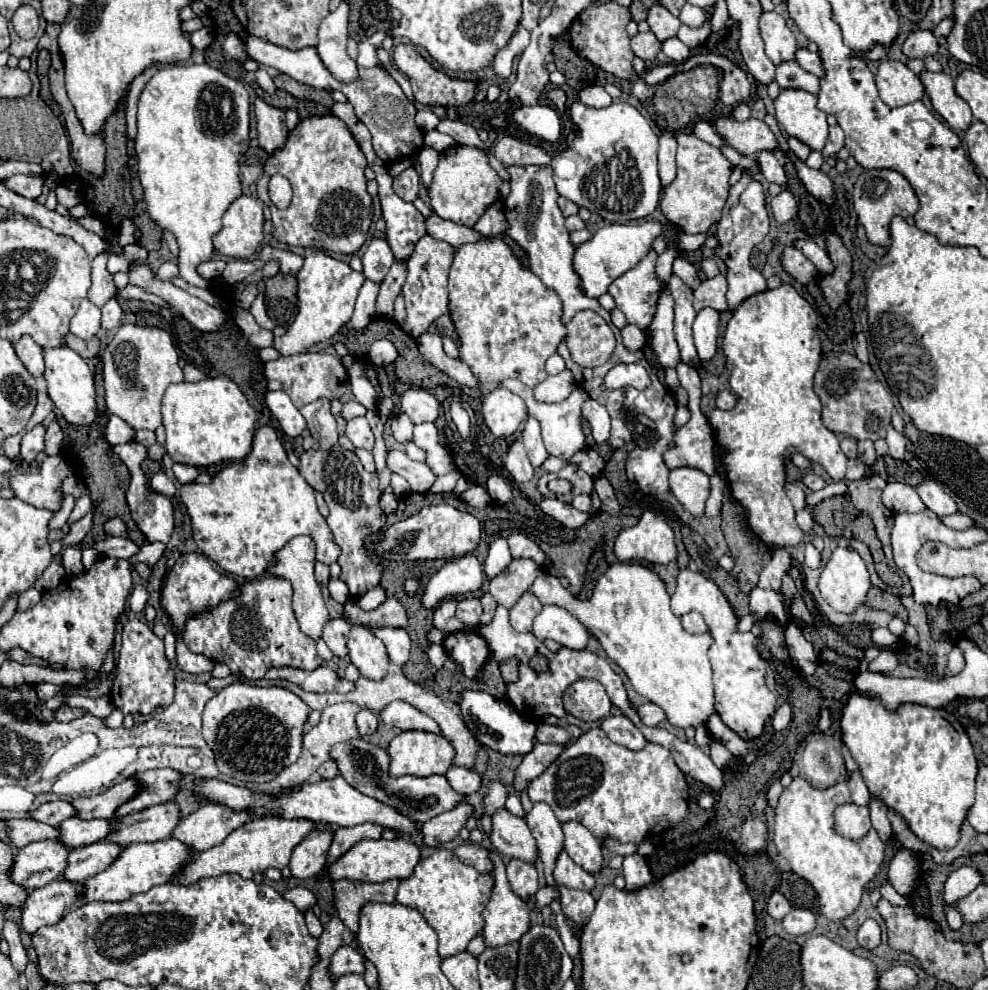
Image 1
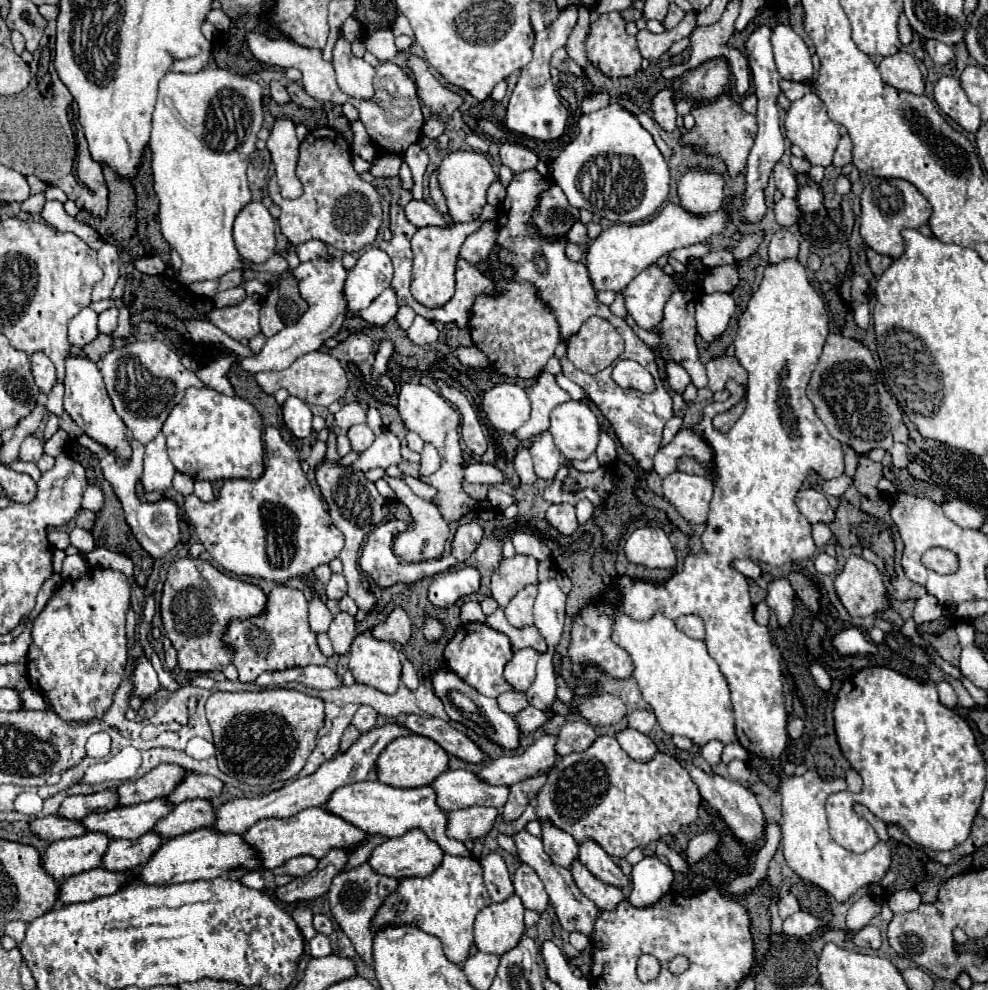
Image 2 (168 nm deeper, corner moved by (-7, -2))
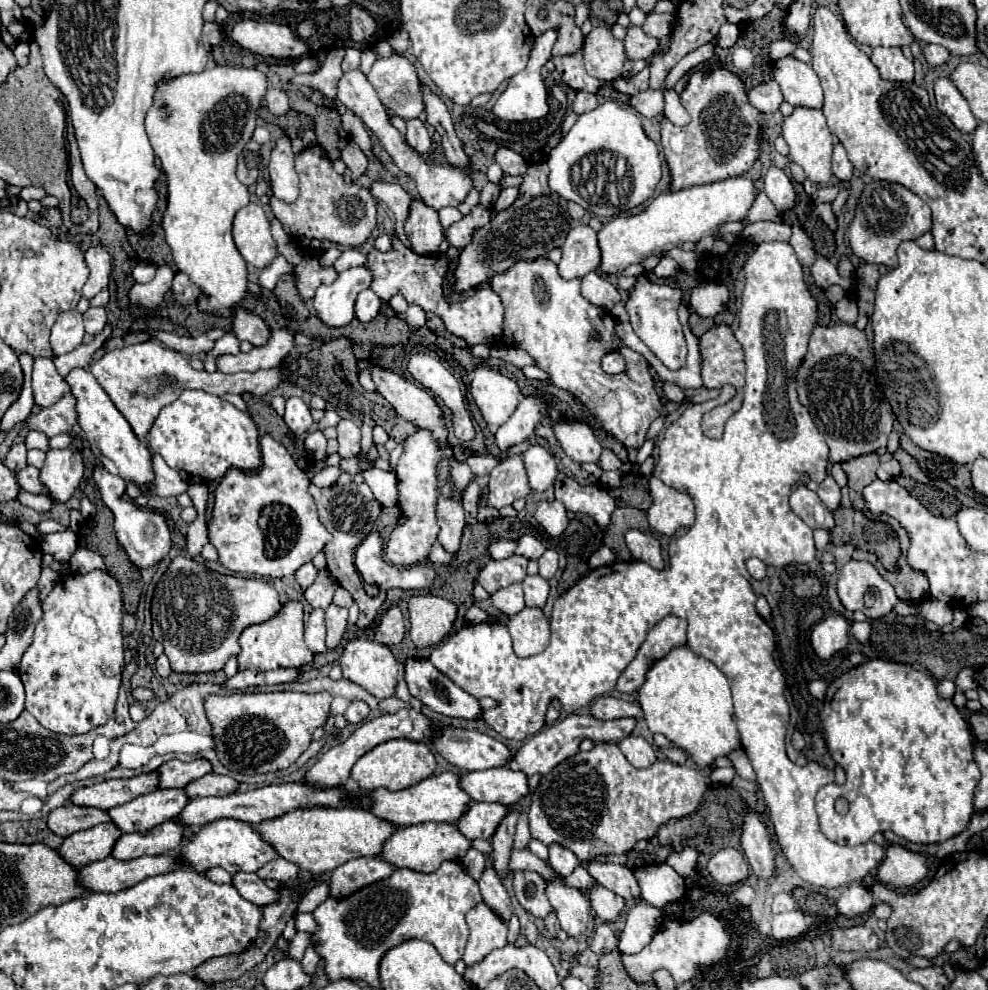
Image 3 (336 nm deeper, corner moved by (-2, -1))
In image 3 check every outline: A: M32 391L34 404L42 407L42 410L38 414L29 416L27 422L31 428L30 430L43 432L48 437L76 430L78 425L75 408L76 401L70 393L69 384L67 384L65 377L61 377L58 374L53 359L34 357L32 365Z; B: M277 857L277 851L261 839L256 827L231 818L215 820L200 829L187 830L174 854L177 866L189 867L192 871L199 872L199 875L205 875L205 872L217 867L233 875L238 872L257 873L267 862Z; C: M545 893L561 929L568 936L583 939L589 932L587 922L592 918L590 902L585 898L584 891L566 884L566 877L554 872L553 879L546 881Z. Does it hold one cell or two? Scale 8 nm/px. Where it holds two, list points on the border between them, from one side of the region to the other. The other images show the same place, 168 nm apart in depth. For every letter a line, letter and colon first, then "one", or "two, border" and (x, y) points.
A: two, border (69, 393), (65, 393), (56, 402), (42, 408)
B: one
C: one

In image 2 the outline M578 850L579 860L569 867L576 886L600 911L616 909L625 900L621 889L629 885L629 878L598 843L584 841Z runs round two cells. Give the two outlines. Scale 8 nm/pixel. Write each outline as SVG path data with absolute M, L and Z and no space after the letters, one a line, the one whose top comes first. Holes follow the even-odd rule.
M584 841L579 843L579 860L596 879L600 879L606 885L613 885L618 889L627 887L630 880L621 871L616 859L609 856L598 843Z
M580 860L573 862L569 868L580 892L582 892L585 897L588 897L600 911L614 910L622 900L625 900L625 896L622 895L622 890L613 885L606 885L606 883L602 883L600 879L596 879L596 877L580 863Z

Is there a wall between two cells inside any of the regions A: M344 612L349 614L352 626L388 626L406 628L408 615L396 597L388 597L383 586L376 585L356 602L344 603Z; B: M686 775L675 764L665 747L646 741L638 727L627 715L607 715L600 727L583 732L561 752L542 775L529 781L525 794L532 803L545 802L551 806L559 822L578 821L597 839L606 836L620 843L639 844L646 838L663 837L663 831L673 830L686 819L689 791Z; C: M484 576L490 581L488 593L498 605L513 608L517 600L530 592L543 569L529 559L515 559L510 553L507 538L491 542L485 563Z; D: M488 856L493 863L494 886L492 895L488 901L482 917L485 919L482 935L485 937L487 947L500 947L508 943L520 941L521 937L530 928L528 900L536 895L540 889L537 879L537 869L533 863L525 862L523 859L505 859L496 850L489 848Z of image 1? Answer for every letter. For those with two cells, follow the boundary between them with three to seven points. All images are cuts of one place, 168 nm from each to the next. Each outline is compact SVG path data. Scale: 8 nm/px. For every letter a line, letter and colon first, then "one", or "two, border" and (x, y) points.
A: two, border (388, 598), (372, 610), (364, 610), (355, 602)
B: two, border (600, 726), (612, 740), (629, 748), (639, 749), (648, 742)
C: two, border (514, 558), (502, 571), (490, 582)
D: two, border (506, 861), (505, 875), (510, 888), (527, 901)

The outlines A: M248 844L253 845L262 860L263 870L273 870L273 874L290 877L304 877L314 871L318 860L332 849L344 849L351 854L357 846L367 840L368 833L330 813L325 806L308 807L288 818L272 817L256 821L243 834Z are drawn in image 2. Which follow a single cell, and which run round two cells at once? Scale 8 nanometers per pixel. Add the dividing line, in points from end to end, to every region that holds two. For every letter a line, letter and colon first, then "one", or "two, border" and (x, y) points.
A: two, border (317, 860), (309, 854), (293, 856), (273, 870)

